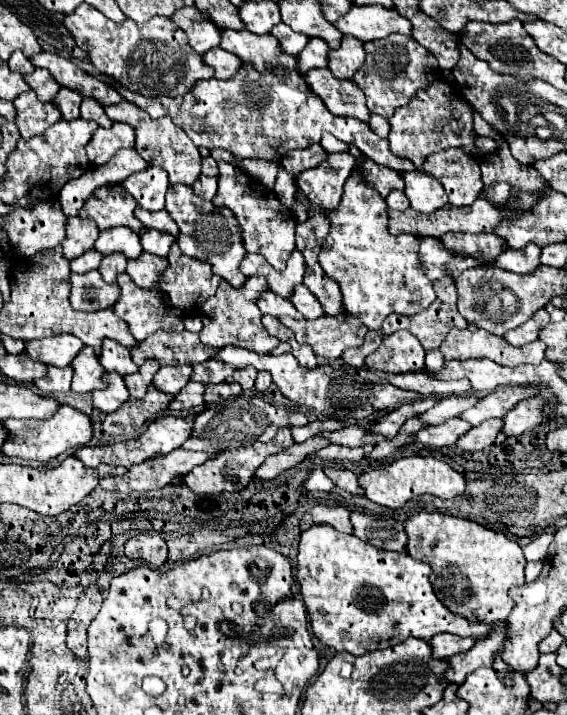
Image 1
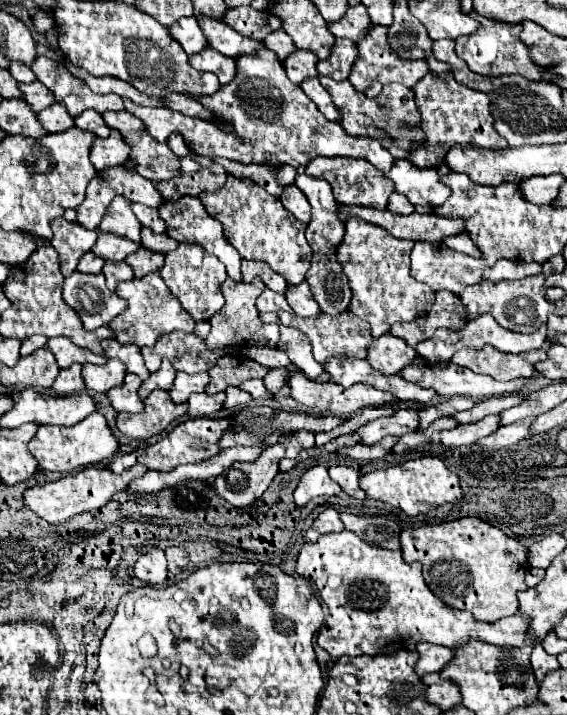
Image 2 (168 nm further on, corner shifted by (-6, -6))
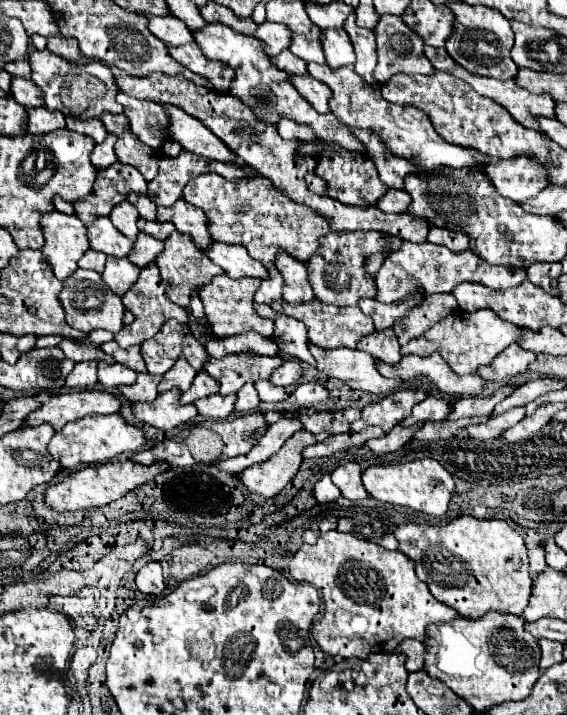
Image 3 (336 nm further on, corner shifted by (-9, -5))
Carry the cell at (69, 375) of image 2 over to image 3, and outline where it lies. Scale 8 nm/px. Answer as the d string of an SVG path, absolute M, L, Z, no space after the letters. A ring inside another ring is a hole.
M79 362L75 364L75 368L69 372L65 386L69 388L77 388L77 390L85 390L85 388L93 388L97 384L97 362Z

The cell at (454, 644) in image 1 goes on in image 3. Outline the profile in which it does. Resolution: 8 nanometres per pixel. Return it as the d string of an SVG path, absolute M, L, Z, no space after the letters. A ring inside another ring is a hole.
M419 640L401 642L399 650L407 656L407 670L409 672L425 668L425 650L427 650L427 646L423 642L419 642Z

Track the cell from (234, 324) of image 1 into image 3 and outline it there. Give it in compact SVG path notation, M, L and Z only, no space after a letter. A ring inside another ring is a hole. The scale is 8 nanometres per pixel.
M227 274L223 276L215 276L207 286L203 286L201 302L205 306L205 314L207 320L213 328L213 334L217 338L229 338L233 334L241 334L241 332L257 332L265 338L271 338L273 334L273 322L271 320L263 320L255 308L253 308L253 294L257 292L261 284L261 278L243 278L243 280L233 280Z

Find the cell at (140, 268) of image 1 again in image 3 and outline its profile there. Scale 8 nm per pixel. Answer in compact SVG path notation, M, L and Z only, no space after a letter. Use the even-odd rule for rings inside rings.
M139 232L135 244L133 244L133 250L129 254L129 260L139 266L139 268L145 268L149 266L151 262L155 262L155 258L163 252L163 242L151 238L149 234L143 234Z

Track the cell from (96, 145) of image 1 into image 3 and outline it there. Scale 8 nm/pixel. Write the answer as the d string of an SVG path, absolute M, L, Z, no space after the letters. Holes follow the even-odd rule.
M107 134L105 142L101 142L101 144L97 144L97 146L93 148L93 152L91 152L91 162L93 162L95 168L107 168L107 166L111 166L113 162L117 162L117 154L115 154L115 150L113 150L115 140L117 140L115 134Z

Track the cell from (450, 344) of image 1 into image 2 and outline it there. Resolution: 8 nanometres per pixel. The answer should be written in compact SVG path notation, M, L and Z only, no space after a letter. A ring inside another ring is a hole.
M484 347L482 351L460 349L452 361L480 375L490 375L496 381L512 381L518 377L532 377L536 373L534 365L524 355L500 353L494 347Z

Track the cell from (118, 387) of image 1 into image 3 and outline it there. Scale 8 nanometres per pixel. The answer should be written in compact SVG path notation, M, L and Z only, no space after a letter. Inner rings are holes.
M137 374L135 384L131 386L119 386L119 392L127 398L127 402L151 402L157 396L157 384L161 382L161 376L151 374Z

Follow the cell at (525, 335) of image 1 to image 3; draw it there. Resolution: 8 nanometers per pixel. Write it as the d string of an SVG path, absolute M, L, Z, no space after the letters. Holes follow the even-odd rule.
M477 310L477 312L455 312L447 316L443 322L429 328L423 336L415 338L401 348L401 354L417 354L417 356L431 356L433 352L441 354L441 358L449 364L449 368L457 374L473 374L479 366L491 364L493 358L503 352L507 346L515 344L521 338L523 330L519 326L511 326L511 322L503 322L491 310Z

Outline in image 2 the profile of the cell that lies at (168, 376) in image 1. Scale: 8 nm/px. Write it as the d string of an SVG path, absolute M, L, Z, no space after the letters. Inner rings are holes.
M178 373L174 379L174 387L170 389L170 397L174 403L184 403L188 401L188 397L192 393L204 393L204 389L208 387L208 375L206 373L196 373L196 375L188 375L188 373Z

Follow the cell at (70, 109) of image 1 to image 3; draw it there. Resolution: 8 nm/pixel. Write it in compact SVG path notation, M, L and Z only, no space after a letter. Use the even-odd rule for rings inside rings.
M35 108L29 110L29 134L47 134L59 128L65 128L65 114L59 114L59 110L49 110L49 108Z

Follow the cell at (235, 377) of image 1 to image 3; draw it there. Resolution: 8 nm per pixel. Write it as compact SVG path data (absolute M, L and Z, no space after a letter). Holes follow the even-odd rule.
M269 380L255 382L255 390L263 402L281 402L285 396L285 390L279 386L273 386Z

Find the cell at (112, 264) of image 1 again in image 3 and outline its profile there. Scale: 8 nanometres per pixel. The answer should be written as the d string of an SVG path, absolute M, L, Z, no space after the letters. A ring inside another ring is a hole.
M107 256L107 262L105 262L105 270L103 270L103 280L107 282L107 286L115 292L115 294L119 294L119 296L123 296L127 290L129 290L129 286L135 282L135 278L139 276L139 268L135 266L135 264L131 264L127 258L111 258L111 256Z

